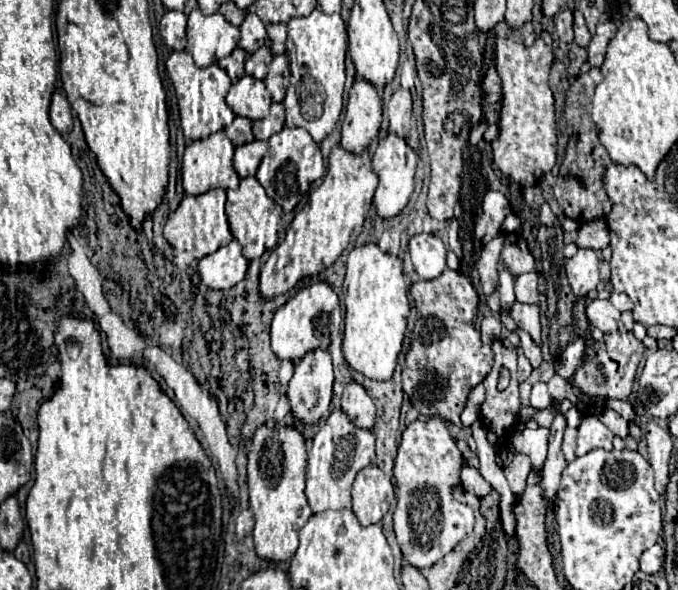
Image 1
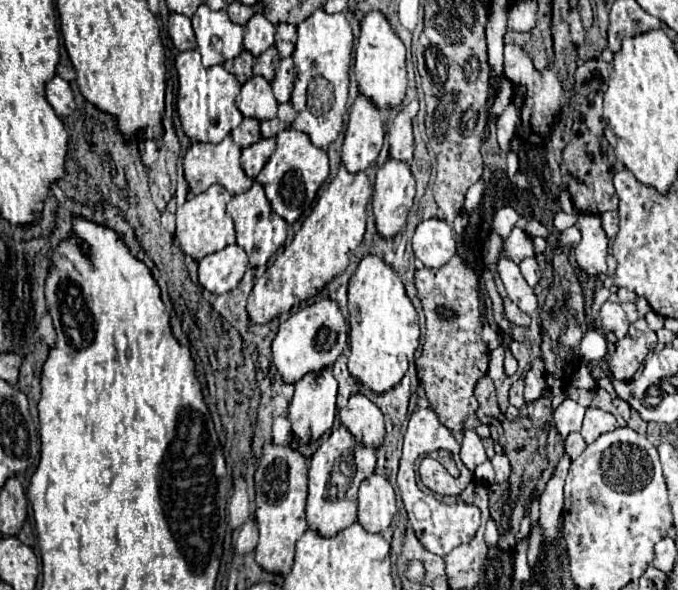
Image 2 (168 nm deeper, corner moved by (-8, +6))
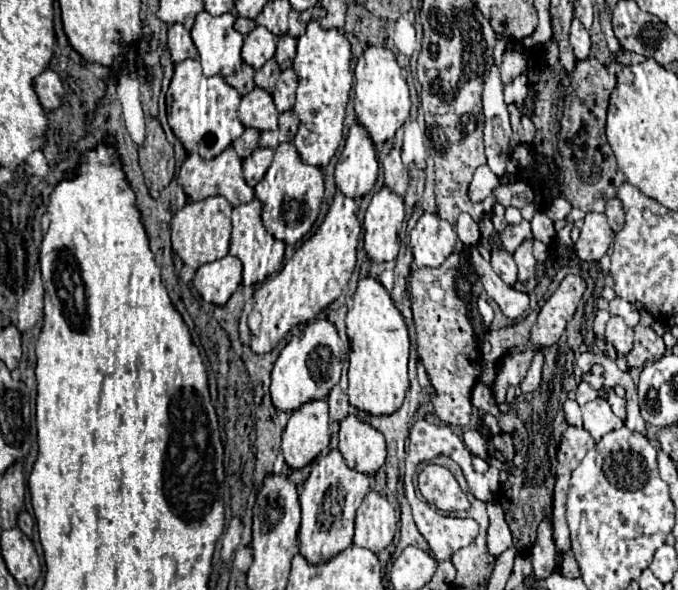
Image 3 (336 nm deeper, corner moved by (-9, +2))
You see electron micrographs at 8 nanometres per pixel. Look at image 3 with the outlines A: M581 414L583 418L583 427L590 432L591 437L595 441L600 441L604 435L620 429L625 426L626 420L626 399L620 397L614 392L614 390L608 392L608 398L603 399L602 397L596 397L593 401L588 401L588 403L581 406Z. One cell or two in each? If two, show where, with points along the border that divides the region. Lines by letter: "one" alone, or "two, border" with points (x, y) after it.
A: two, border (607, 399), (611, 410), (624, 420)

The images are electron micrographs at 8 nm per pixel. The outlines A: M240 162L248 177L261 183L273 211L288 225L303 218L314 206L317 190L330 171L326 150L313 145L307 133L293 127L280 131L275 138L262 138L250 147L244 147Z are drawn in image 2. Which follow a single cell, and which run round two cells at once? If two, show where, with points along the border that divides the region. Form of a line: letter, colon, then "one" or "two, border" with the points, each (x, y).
A: two, border (275, 138), (275, 147), (254, 177), (255, 179)

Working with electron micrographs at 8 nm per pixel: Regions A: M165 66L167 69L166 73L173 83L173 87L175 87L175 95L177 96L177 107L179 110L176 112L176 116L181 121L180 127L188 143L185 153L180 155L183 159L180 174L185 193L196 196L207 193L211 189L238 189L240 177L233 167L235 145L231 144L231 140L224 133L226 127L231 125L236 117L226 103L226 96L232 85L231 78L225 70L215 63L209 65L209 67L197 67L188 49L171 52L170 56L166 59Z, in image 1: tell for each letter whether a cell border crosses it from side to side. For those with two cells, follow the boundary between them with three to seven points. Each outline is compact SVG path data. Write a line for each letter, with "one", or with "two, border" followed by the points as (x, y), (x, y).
A: two, border (223, 130), (216, 130), (204, 138), (195, 139), (188, 143)

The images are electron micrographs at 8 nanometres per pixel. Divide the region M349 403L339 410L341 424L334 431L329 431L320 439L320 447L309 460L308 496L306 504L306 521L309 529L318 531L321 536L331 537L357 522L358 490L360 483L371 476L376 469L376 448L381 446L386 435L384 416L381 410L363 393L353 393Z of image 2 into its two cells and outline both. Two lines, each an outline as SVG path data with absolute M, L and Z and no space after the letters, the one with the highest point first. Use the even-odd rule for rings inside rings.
M353 393L349 403L339 410L341 424L357 441L367 447L379 447L384 441L386 428L381 410L363 393Z
M345 425L320 439L320 447L309 460L306 521L309 529L331 537L357 522L360 483L376 469L376 448L362 445Z

